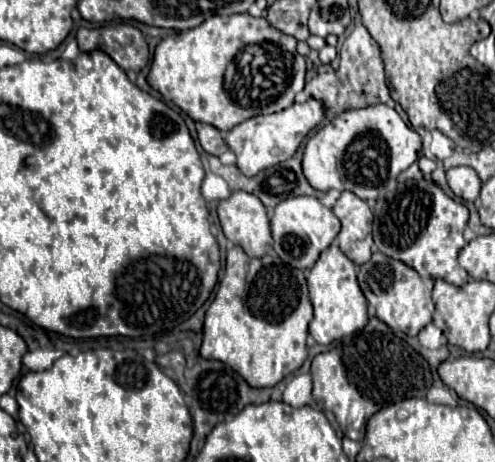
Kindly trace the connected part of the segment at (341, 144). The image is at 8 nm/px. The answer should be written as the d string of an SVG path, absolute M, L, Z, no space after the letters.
M376 103L362 109L348 109L308 139L302 171L314 189L348 189L360 199L376 199L388 179L396 179L400 171L418 159L420 145L420 135L388 105Z

